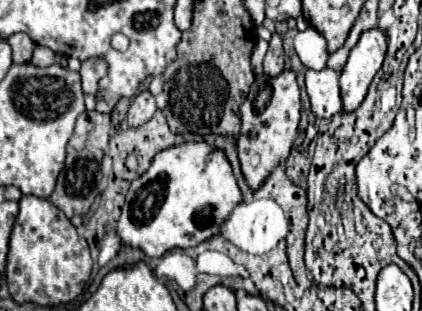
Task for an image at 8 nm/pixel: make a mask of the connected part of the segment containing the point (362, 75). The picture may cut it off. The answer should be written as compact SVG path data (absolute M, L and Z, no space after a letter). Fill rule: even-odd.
M382 28L366 30L340 72L340 92L344 96L344 110L352 112L364 100L368 86L376 72L382 68L388 50L386 32Z

